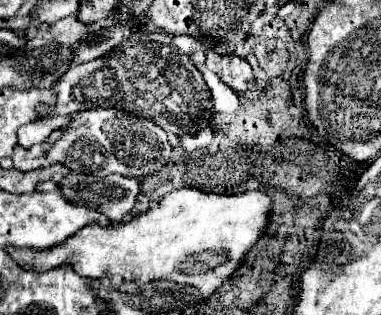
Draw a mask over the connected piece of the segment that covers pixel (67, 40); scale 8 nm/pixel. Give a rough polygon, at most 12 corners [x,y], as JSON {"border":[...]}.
{"border":[[73,16],[53,24],[49,34],[61,46],[81,46],[87,26]]}

